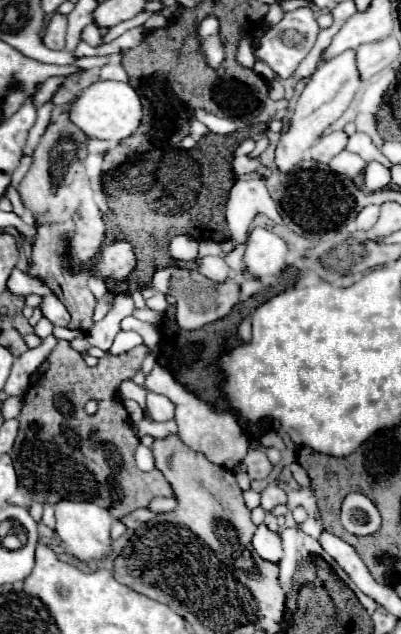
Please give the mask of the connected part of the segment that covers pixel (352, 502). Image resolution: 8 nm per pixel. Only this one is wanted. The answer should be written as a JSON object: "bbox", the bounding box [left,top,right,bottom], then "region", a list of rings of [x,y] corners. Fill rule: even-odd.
{"bbox":[341,492,381,536],"region":[[[351,492],[341,506],[341,524],[355,536],[369,536],[381,528],[381,516],[367,496]]]}

